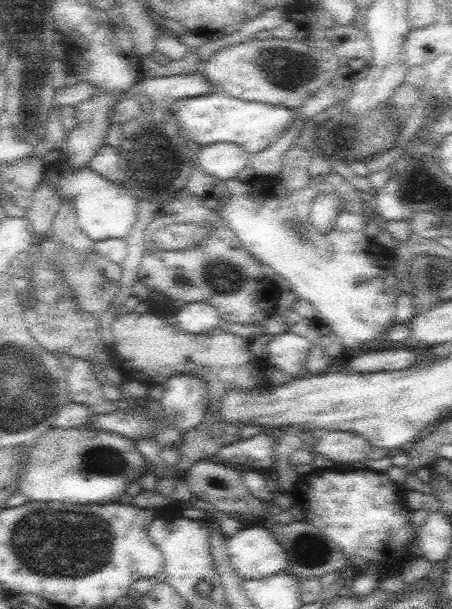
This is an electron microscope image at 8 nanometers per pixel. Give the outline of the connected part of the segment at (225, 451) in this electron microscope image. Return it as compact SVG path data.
M264 431L258 435L249 437L245 441L237 441L231 445L225 445L217 457L223 465L233 467L239 471L257 471L267 469L275 463L275 441L272 432Z

